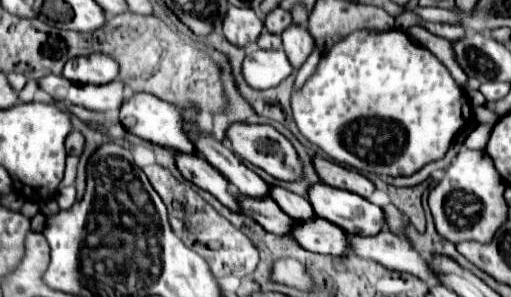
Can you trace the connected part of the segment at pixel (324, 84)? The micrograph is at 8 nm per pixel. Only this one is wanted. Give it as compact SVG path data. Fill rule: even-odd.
M404 30L352 32L320 56L314 76L300 90L292 90L292 114L298 130L332 160L360 172L386 176L412 176L424 164L438 160L450 148L454 136L472 118L468 96L456 84L448 68L428 50L406 36Z

